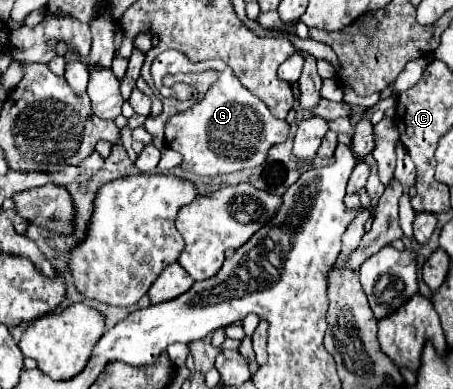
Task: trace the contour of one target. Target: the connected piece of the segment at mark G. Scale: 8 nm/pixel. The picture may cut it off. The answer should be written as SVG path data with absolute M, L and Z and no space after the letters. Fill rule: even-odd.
M170 49L160 53L151 65L151 75L159 93L168 88L162 83L165 75L192 73L216 69L218 81L208 89L206 97L192 105L188 111L176 113L166 121L166 145L178 153L182 153L182 169L198 173L198 175L226 175L240 169L252 169L266 159L266 153L272 145L284 143L290 133L290 125L286 119L276 119L270 109L258 101L234 75L234 71L222 59L208 59L200 63L192 63L182 51Z

